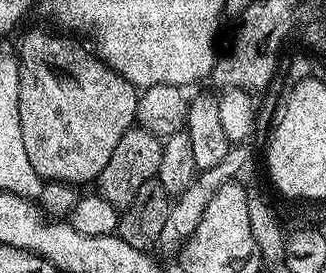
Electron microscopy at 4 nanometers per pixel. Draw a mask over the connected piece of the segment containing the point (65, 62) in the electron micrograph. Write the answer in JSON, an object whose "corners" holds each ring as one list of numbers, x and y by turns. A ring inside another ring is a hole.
{"corners":[[28,31,20,39,20,51,18,50,18,58,20,61,20,76,18,77,18,117,20,118,20,128,22,129,22,145,26,145,26,157,30,159,30,165,41,181,81,185,80,183,88,183,91,179,92,182,99,180,102,169,106,169,106,161,110,161,110,153,114,153,114,145,118,145,122,133,129,131,136,123,138,91,132,84,126,82,117,71,110,70,91,50,88,52,86,48,79,47,76,43,71,43,68,40,71,38,65,37,63,34,55,34,51,35,48,31]]}

